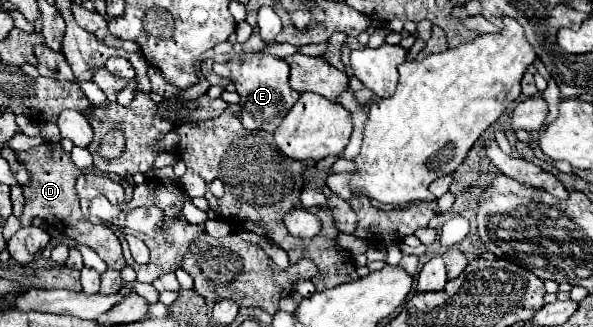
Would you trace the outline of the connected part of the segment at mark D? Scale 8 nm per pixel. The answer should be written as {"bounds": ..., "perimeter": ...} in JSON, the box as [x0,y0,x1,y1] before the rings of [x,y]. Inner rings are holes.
{"bounds":[16,142,126,294],"perimeter":[[[46,142],[46,144],[40,144],[40,146],[28,150],[28,152],[16,152],[16,154],[18,154],[16,158],[26,166],[26,170],[28,170],[28,174],[30,174],[30,182],[22,186],[22,190],[24,190],[24,198],[26,198],[26,206],[24,206],[24,212],[22,212],[22,216],[20,216],[22,226],[30,226],[30,224],[32,224],[32,218],[38,216],[38,218],[42,218],[42,220],[46,220],[46,222],[54,222],[54,228],[56,228],[56,230],[60,230],[62,234],[74,238],[78,244],[86,244],[86,246],[90,246],[92,250],[96,250],[96,254],[108,264],[106,272],[100,276],[100,280],[102,280],[102,282],[100,282],[100,294],[116,294],[116,292],[120,292],[120,282],[122,282],[122,278],[120,278],[120,270],[122,270],[124,264],[126,264],[124,258],[122,258],[122,246],[120,246],[120,240],[118,240],[118,236],[114,236],[114,232],[112,232],[106,224],[96,226],[96,224],[92,224],[88,218],[82,216],[80,206],[78,206],[78,196],[76,196],[76,190],[74,190],[76,178],[78,178],[80,174],[86,174],[89,171],[96,171],[96,169],[80,170],[80,168],[72,162],[70,154],[64,152],[62,146],[56,144],[56,142]]]}

